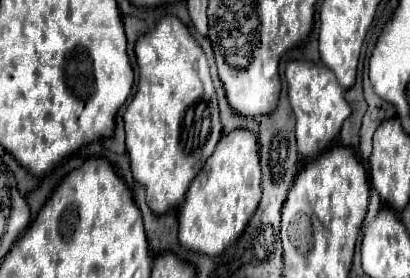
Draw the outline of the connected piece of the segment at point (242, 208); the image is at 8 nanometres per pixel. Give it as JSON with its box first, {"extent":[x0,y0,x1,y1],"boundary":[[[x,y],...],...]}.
{"extent":[179,129,261,255],"boundary":[[[235,129],[223,139],[207,159],[203,171],[191,183],[179,213],[179,241],[185,249],[205,255],[221,255],[243,233],[249,217],[261,201],[261,165],[257,135],[247,129]]]}

